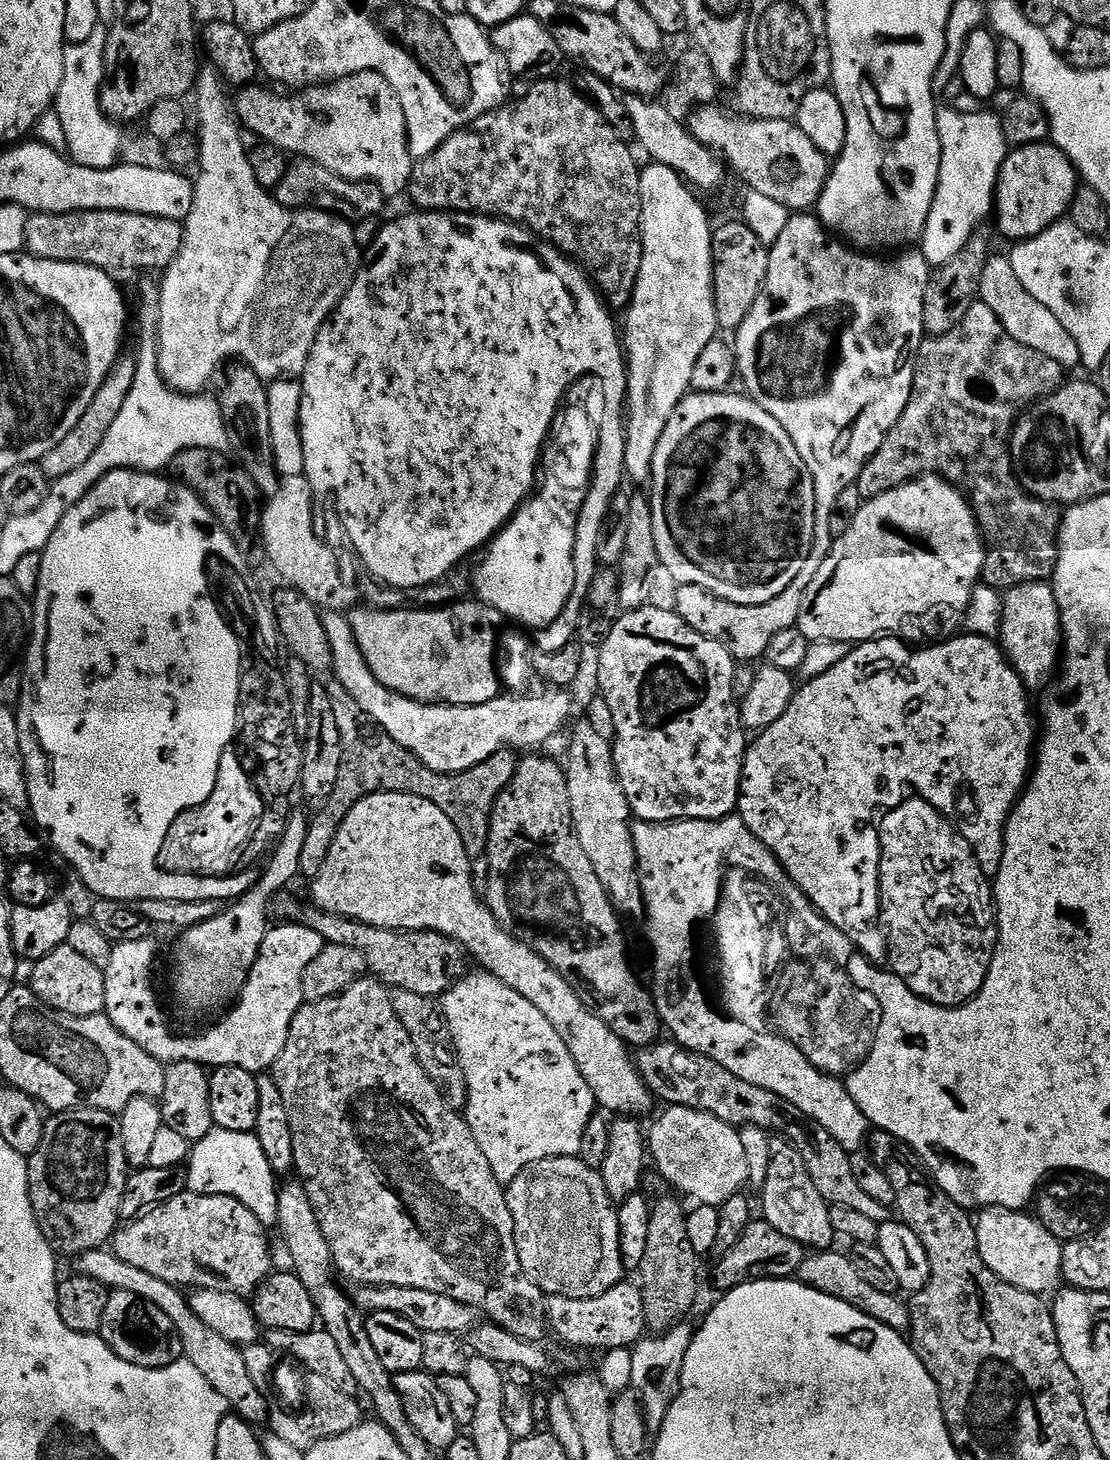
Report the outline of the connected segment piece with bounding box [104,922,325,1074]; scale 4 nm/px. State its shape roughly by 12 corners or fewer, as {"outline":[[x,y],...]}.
{"outline":[[269,927],[225,1020],[175,1036],[156,997],[155,939],[115,945],[104,1012],[167,1066],[264,1074],[325,948]]}

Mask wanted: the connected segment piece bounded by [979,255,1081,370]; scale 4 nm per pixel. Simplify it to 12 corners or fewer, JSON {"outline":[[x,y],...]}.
{"outline":[[1007,255],[984,263],[979,299],[1015,340],[1065,370],[1078,342],[1018,282]]}

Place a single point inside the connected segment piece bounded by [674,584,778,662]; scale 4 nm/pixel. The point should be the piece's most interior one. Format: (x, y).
(746, 630)

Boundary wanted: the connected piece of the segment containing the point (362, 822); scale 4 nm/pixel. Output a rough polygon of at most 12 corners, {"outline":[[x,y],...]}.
{"outline":[[434,802],[346,814],[311,903],[437,932],[542,1010],[601,1109],[654,1105],[629,1045],[494,918]]}

